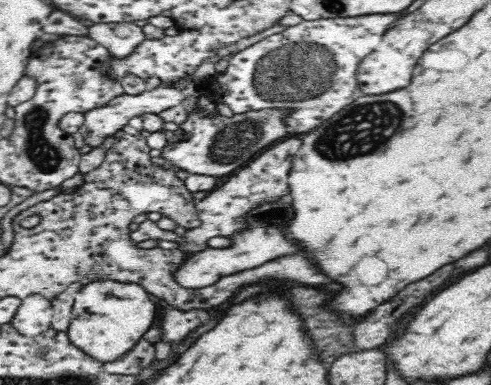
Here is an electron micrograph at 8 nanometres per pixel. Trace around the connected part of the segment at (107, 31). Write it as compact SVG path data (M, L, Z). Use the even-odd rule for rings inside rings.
M94 23L88 27L89 38L117 57L129 54L144 38L142 28L135 23Z

